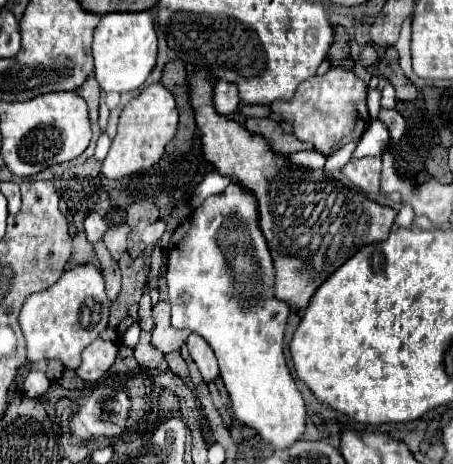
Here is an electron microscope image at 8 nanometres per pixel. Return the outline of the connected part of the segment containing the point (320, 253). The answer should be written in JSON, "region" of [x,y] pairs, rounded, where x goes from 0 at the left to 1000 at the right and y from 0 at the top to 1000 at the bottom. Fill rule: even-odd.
{"region":[[[426,149],[413,179],[422,188],[417,213],[430,239],[430,261],[444,278],[453,343],[475,356],[488,377],[523,390],[567,429],[576,498],[594,524],[607,575],[607,640],[629,649],[642,675],[678,666],[682,644],[726,593],[735,593],[797,532],[845,519],[859,506],[876,463],[872,450],[819,433],[797,412],[717,377],[713,364],[673,364],[634,351],[634,338],[603,330],[576,291],[550,287],[510,252],[479,248],[466,209],[479,175],[461,153]]]}

